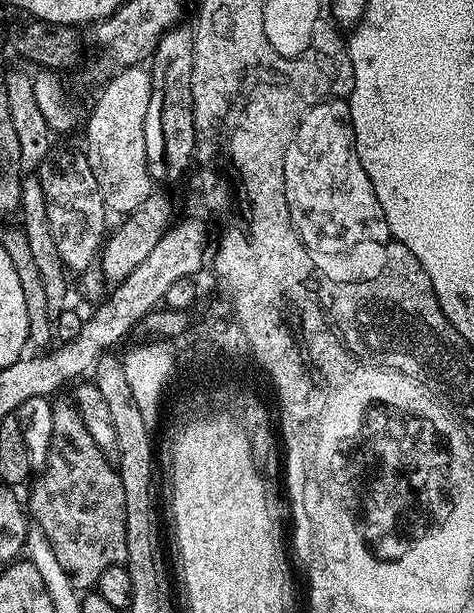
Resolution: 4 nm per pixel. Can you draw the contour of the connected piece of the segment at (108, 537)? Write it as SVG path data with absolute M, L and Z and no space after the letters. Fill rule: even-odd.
M60 399L53 403L49 452L44 466L40 468L41 476L37 475L32 480L33 492L30 493L29 499L27 495L27 511L32 522L51 543L51 549L55 549L55 557L71 577L73 586L78 589L93 589L96 588L99 577L103 577L103 569L125 563L127 513L123 485L121 478L117 476L116 466L110 462L105 452L99 449L99 445L95 445L91 433L87 433L87 425L83 425L83 417L76 402L69 400L68 403L67 400Z

